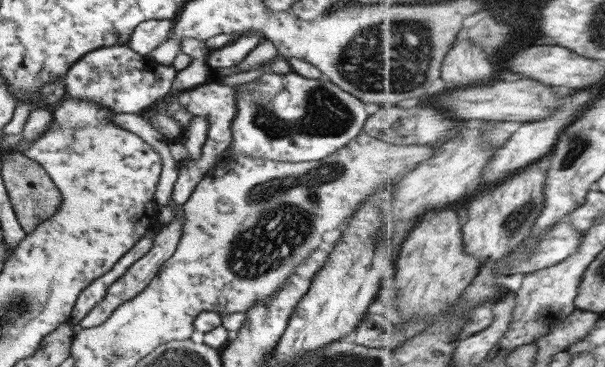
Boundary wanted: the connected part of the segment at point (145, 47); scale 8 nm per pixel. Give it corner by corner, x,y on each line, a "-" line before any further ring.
173,19
145,20
140,23
129,38
127,45
142,56
158,48
171,34

